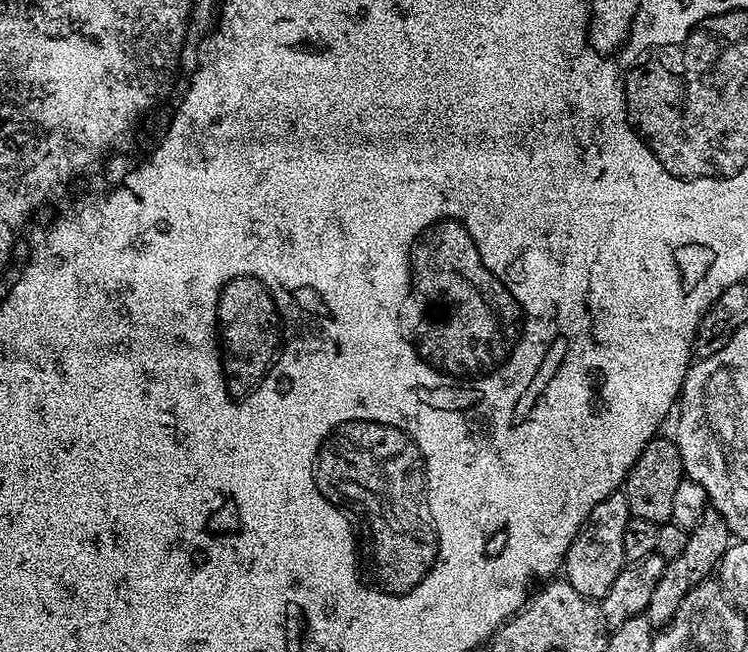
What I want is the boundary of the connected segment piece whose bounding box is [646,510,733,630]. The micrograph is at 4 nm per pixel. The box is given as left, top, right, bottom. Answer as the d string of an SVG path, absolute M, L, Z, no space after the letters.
M711 510L702 514L702 522L698 522L698 526L691 528L688 533L682 554L665 563L662 578L658 578L658 586L654 586L654 595L650 598L650 606L646 613L653 629L665 628L674 618L674 614L678 614L678 606L682 606L682 598L686 598L686 594L690 594L694 586L709 579L714 570L719 569L720 559L726 554L732 539L732 532L726 526L722 514Z

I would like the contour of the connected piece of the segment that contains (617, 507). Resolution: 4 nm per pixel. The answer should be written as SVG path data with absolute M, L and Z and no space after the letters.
M623 491L610 494L605 500L598 502L594 510L590 510L574 542L570 542L570 550L564 555L562 576L584 599L597 602L603 600L606 590L610 590L614 578L618 578L624 568L626 561L622 554L622 534L626 534L626 522L629 518L628 503L624 501Z

